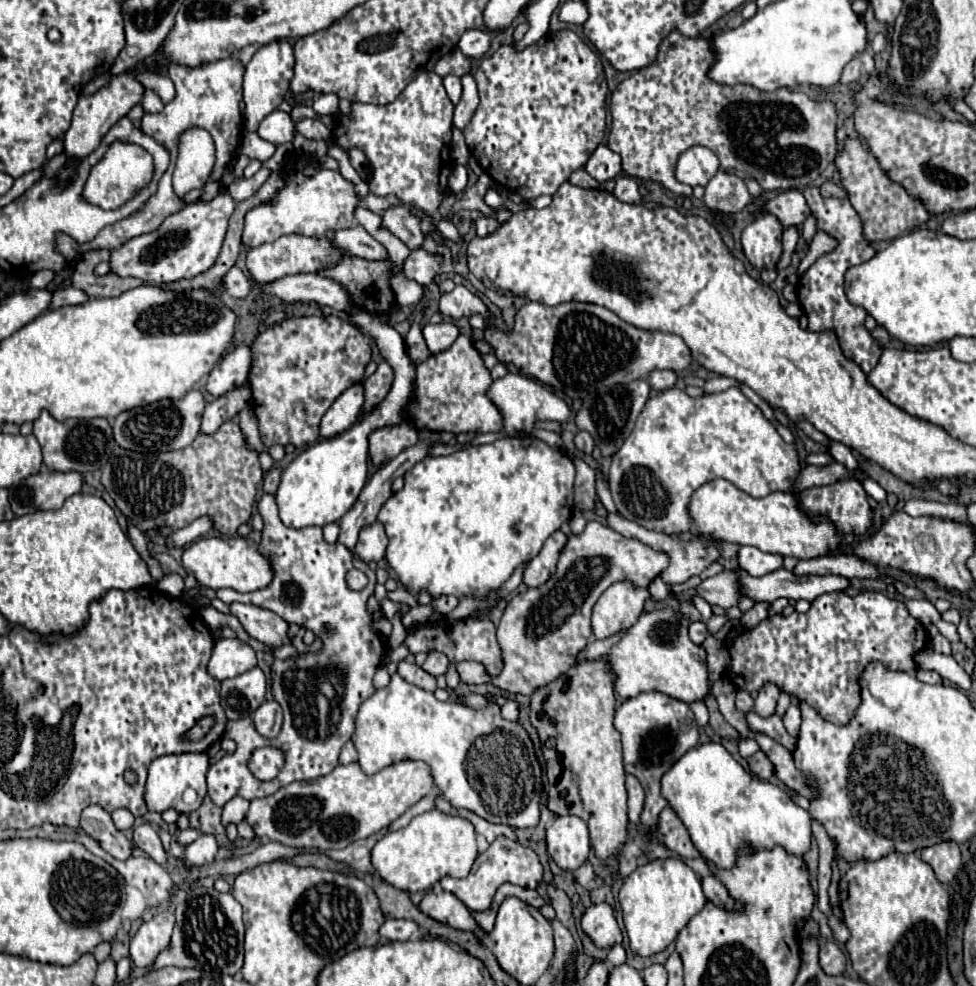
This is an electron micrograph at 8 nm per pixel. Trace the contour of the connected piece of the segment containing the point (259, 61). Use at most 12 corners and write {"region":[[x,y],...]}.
{"region":[[288,40],[260,46],[246,64],[244,124],[278,108],[294,74]]}

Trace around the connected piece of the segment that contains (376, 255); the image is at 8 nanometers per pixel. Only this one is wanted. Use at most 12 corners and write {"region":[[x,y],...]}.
{"region":[[360,224],[330,240],[352,256],[388,258],[386,248]]}

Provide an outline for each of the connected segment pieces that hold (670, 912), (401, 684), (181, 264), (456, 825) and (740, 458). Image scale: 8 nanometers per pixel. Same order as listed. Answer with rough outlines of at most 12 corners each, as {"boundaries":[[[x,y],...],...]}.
{"boundaries":[[[656,858],[618,902],[632,952],[662,952],[704,908],[698,876]],[[398,674],[360,704],[376,774],[422,760],[454,806],[534,828],[544,792],[528,732],[440,702]],[[222,190],[110,254],[116,276],[162,286],[206,272],[234,210]],[[438,810],[382,836],[372,866],[412,894],[466,876],[474,826]],[[738,388],[646,402],[612,456],[620,516],[692,528],[724,478],[794,492],[800,458]]]}

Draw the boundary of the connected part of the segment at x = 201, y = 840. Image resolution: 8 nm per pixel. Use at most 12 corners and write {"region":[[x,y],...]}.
{"region":[[212,834],[186,846],[186,866],[210,864],[218,852]]}

